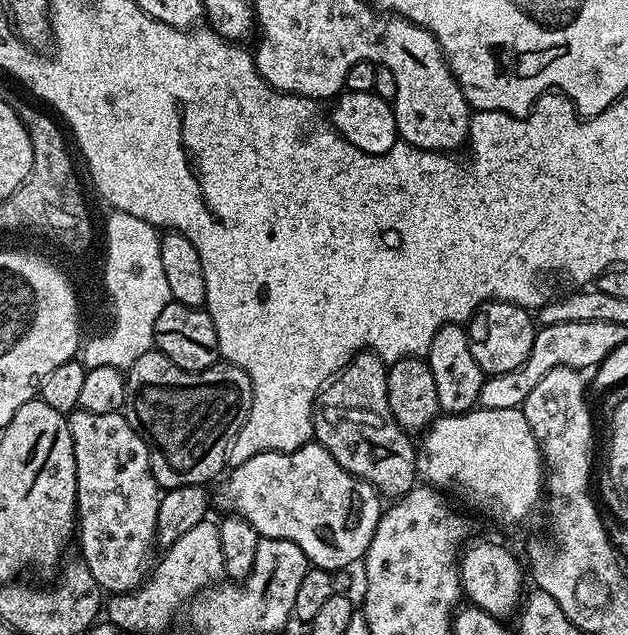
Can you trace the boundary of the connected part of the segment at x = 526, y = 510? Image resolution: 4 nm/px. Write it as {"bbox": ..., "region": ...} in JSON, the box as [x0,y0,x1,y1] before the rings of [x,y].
{"bbox":[418,408,544,526],"region":[[[475,408],[464,414],[446,414],[435,418],[430,429],[421,435],[418,452],[419,475],[435,490],[467,502],[474,510],[487,514],[494,522],[514,526],[522,522],[534,510],[534,505],[544,498],[544,463],[542,449],[536,436],[522,415],[521,409],[496,408],[484,410]]]}

